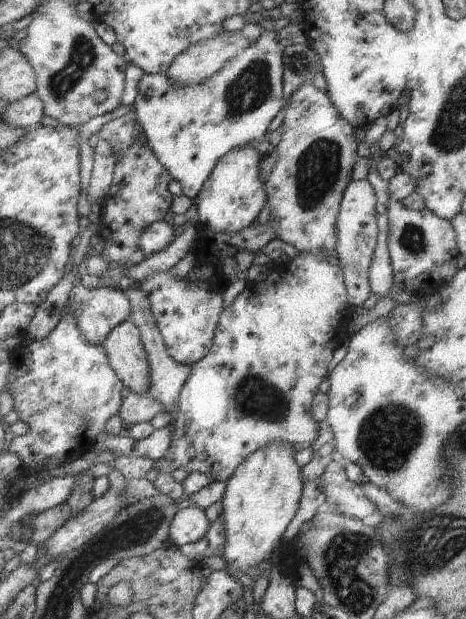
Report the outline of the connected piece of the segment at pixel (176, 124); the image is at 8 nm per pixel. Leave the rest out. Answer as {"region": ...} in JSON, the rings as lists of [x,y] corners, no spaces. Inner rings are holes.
{"region":[[[265,30],[263,36],[249,48],[230,60],[226,67],[209,81],[191,86],[174,83],[167,72],[147,73],[142,80],[140,93],[134,106],[138,122],[144,129],[151,148],[175,179],[184,186],[184,194],[192,199],[199,196],[210,180],[218,162],[238,146],[248,145],[271,132],[274,120],[287,107],[285,93],[286,46],[281,44],[277,30]]]}

